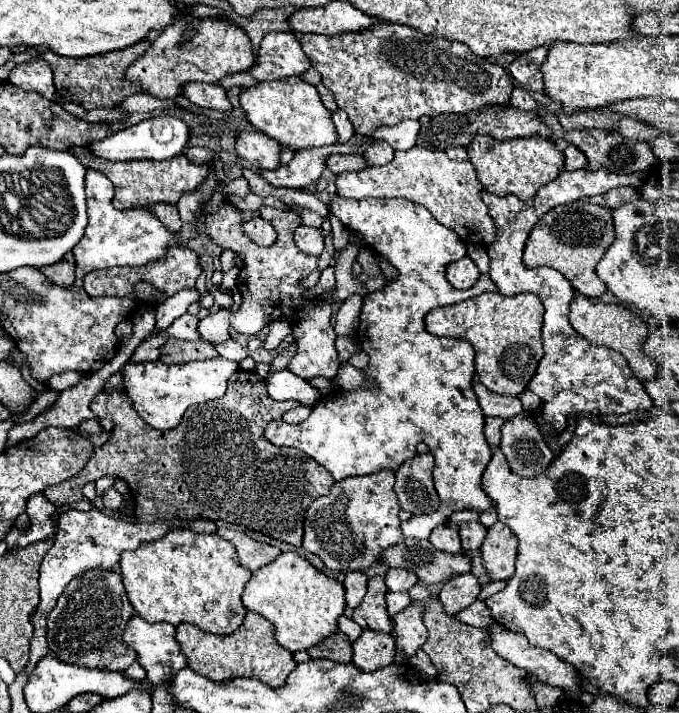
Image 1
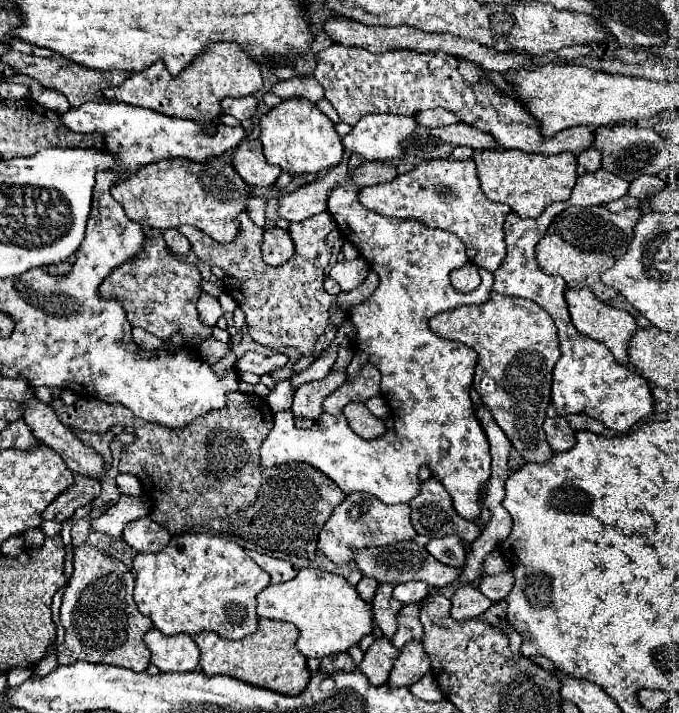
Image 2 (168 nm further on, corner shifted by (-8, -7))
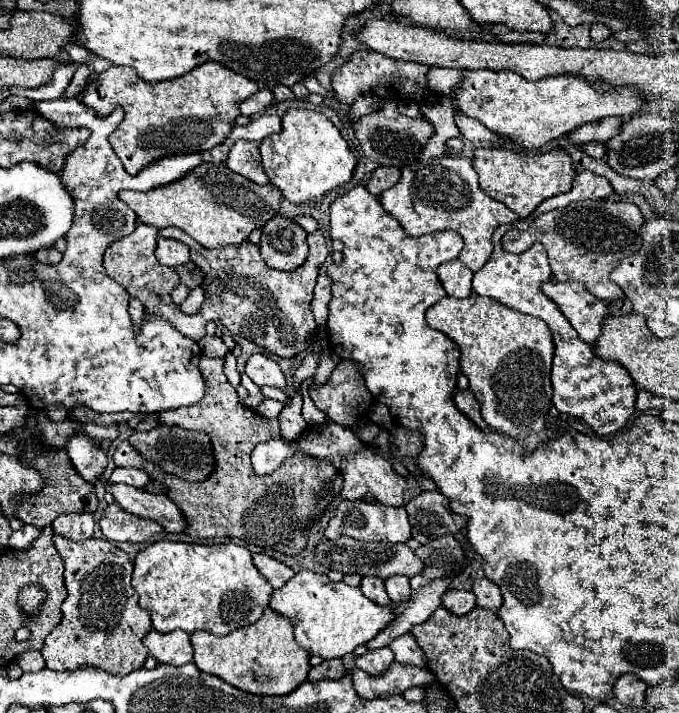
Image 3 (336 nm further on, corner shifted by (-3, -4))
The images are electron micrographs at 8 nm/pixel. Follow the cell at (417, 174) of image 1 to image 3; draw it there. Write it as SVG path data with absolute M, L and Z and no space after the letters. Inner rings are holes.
M439 156L427 164L411 164L403 170L399 182L379 196L379 204L395 220L401 222L409 236L423 236L437 230L455 230L463 236L465 246L459 260L473 272L481 270L491 258L491 234L501 224L515 224L519 216L501 202L489 198L477 184L477 174L471 158L465 156Z

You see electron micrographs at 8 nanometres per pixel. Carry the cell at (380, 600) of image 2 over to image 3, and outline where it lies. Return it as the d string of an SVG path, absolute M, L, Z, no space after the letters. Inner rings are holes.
M365 576L363 580L361 580L361 592L369 598L369 600L373 600L375 604L379 604L379 606L393 606L393 602L389 600L389 596L387 596L387 592L385 592L385 584L383 584L383 580L381 578L375 578L375 576Z

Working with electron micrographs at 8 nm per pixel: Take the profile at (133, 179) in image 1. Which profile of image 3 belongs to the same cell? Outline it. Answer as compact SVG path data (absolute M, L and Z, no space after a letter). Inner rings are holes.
M205 162L173 184L157 186L147 192L119 192L119 200L125 202L143 224L155 226L159 230L177 226L205 248L241 244L255 228L265 226L267 220L277 214L281 198L283 196L279 188L271 182L259 186L231 172L225 162Z

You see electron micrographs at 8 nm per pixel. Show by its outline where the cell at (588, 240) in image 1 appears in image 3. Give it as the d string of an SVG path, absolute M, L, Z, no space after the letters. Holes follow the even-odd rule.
M585 200L571 202L565 208L537 216L529 226L529 234L533 236L533 240L543 244L555 280L583 282L591 294L609 302L625 296L623 290L609 280L609 272L615 270L623 258L639 250L639 228L643 222L645 220L641 216L641 210L631 202Z

